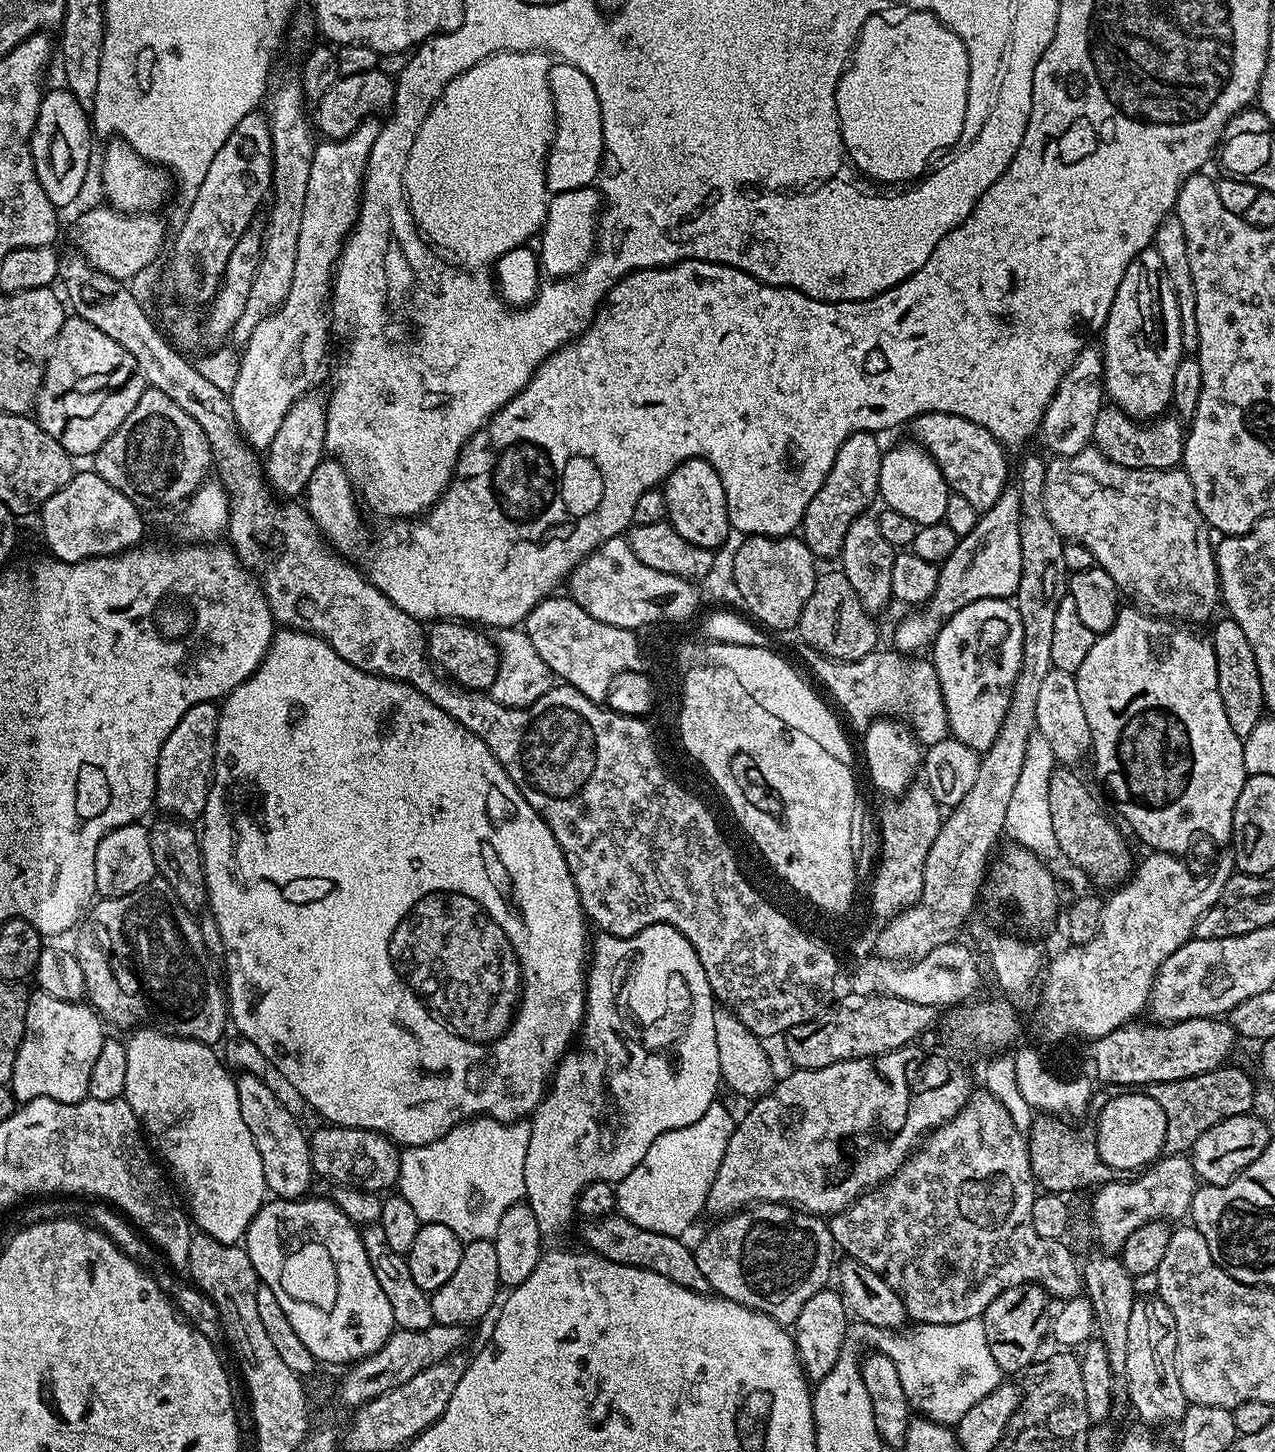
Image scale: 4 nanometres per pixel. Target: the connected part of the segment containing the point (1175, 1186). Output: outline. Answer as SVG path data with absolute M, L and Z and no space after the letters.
M1165 1155L1136 1177L1137 1180L1124 1180L1121 1184L1105 1183L1095 1189L1097 1192L1092 1200L1092 1212L1096 1215L1096 1236L1100 1239L1100 1244L1104 1247L1101 1249L1105 1253L1119 1253L1126 1238L1130 1238L1130 1234L1138 1230L1138 1226L1167 1217L1166 1214L1171 1208L1173 1221L1183 1221L1180 1219L1189 1215L1192 1196L1198 1187L1198 1177L1187 1155Z

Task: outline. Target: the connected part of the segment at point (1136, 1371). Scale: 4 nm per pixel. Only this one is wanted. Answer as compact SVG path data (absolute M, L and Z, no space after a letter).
M1137 1298L1134 1302L1134 1310L1130 1310L1130 1330L1126 1330L1126 1376L1128 1385L1128 1398L1131 1407L1136 1407L1136 1412L1141 1416L1145 1425L1164 1424L1167 1420L1179 1422L1184 1418L1184 1411L1188 1409L1188 1399L1182 1394L1182 1382L1178 1378L1178 1358L1176 1357L1176 1347L1178 1346L1178 1338L1176 1337L1176 1323L1174 1322L1174 1314L1170 1310L1170 1306L1164 1300L1153 1298L1153 1300L1144 1300L1144 1298Z

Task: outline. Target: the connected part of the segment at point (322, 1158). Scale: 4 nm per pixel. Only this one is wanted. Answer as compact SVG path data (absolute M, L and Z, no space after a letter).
M323 1126L311 1133L308 1145L312 1155L312 1171L317 1177L329 1176L332 1182L351 1181L355 1187L373 1194L383 1193L400 1178L401 1149L380 1132L365 1128Z

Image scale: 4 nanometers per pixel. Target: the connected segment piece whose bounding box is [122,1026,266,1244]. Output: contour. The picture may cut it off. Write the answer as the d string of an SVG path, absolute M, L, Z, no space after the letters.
M140 1026L131 1033L132 1037L127 1037L124 1049L126 1050L126 1086L124 1087L123 1100L128 1103L130 1110L140 1120L143 1131L154 1141L155 1147L160 1147L159 1155L164 1155L163 1163L172 1167L172 1172L178 1179L184 1183L184 1188L188 1191L188 1204L191 1219L199 1231L207 1236L218 1238L218 1242L223 1244L235 1244L243 1241L244 1233L248 1231L250 1222L258 1214L258 1210L266 1202L266 1189L264 1187L264 1175L262 1174L262 1158L258 1154L258 1146L254 1146L254 1138L250 1138L250 1130L246 1122L242 1120L242 1110L238 1104L238 1090L233 1073L222 1063L221 1057L212 1053L213 1049L209 1045L202 1044L198 1040L187 1040L185 1036L173 1036L167 1030L161 1030L159 1027L148 1028L149 1026Z

